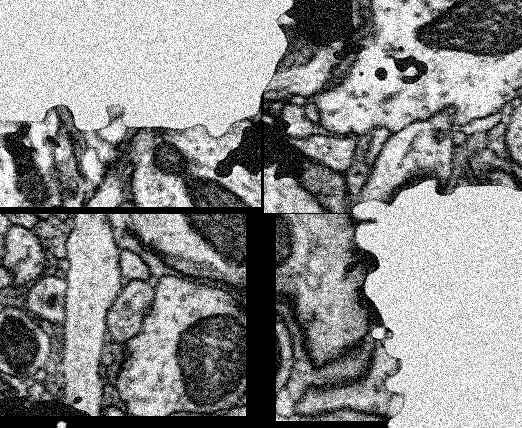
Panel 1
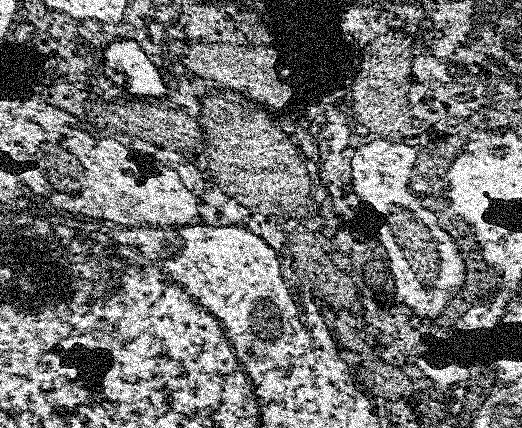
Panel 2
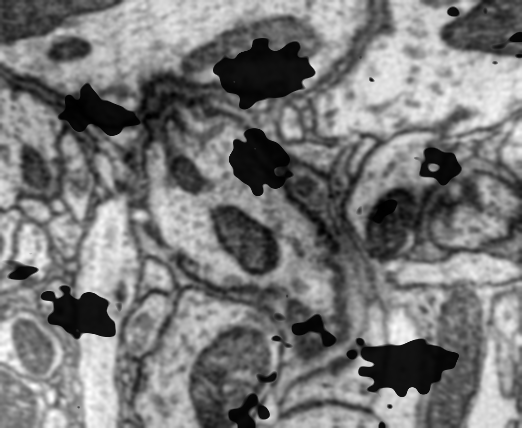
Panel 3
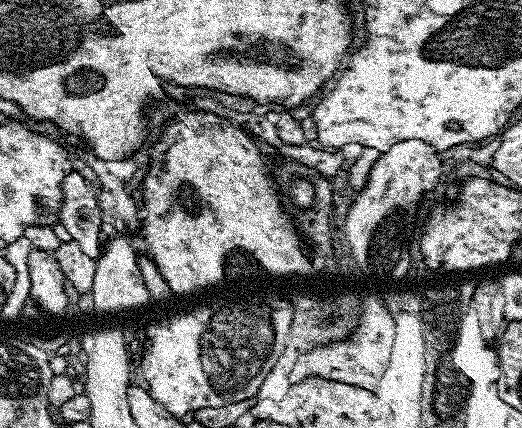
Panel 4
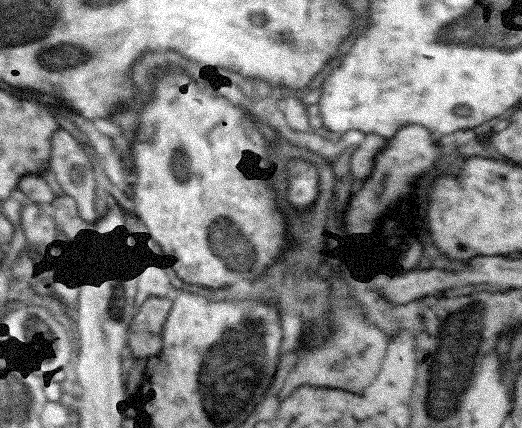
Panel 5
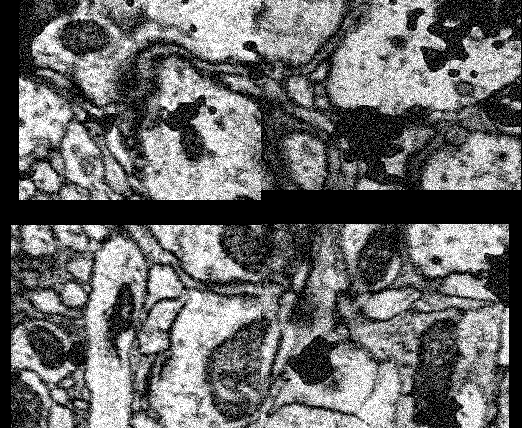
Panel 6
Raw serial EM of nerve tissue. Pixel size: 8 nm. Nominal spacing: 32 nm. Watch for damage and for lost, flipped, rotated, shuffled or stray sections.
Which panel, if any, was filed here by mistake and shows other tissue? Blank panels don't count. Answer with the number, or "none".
2

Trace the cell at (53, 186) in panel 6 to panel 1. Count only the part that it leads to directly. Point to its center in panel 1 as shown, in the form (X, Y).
(19, 218)

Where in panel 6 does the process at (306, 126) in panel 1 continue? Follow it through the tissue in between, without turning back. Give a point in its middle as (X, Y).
(298, 90)

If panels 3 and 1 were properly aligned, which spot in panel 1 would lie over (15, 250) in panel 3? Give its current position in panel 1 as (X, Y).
(7, 248)

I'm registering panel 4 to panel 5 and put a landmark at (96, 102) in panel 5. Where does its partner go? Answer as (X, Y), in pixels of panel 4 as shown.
(108, 139)

